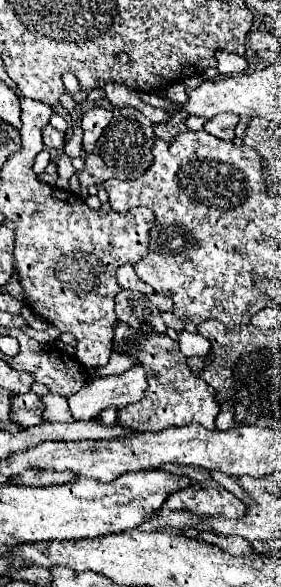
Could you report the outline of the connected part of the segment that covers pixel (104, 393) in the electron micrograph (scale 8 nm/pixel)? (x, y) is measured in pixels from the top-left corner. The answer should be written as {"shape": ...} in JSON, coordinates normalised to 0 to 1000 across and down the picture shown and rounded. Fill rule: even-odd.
{"shape":[[[473,624],[466,630],[423,641],[331,644],[281,668],[238,678],[253,709],[267,716],[324,716],[352,709],[367,695],[445,695],[466,685],[509,678],[523,661],[523,644],[502,624]]]}

